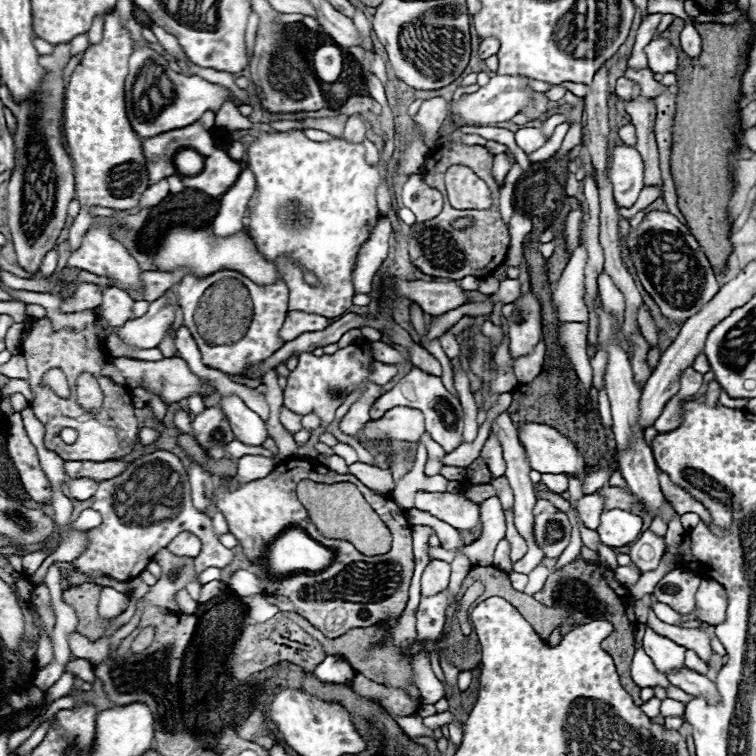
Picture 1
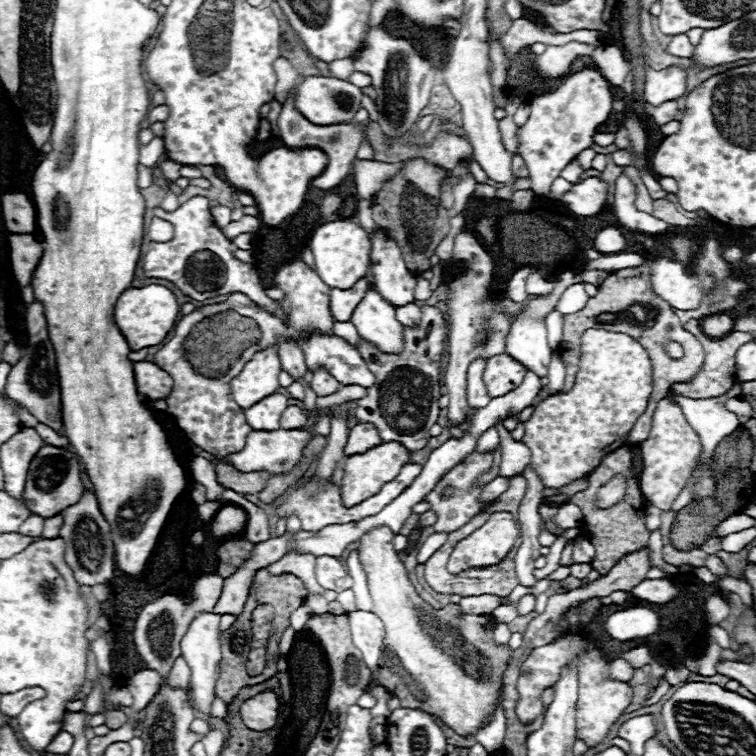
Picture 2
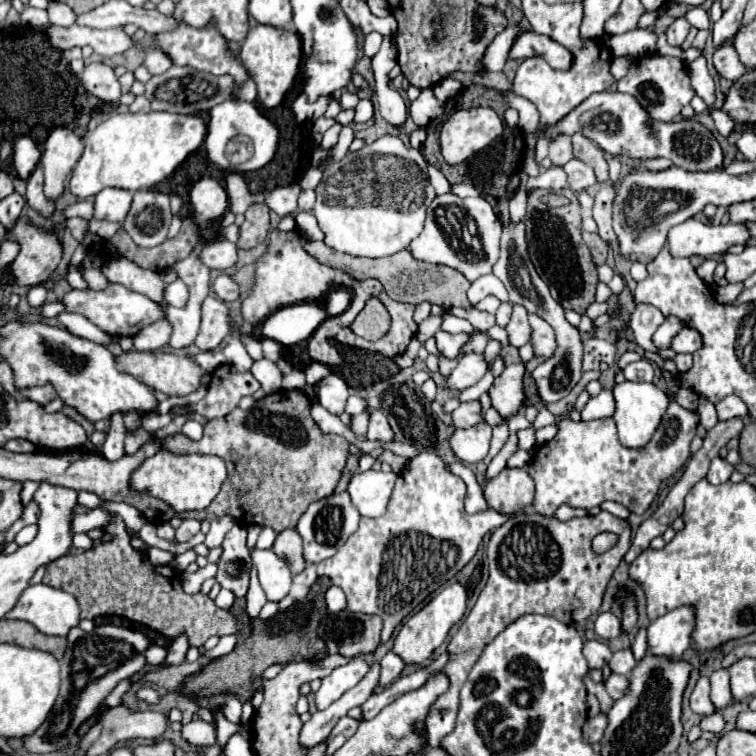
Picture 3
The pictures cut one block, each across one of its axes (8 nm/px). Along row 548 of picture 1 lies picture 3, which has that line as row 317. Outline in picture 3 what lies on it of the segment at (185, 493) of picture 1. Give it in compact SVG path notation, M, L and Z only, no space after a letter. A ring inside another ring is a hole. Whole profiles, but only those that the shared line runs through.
M108 284L108 288L100 292L94 292L91 288L72 290L62 298L62 304L66 306L68 312L82 314L84 318L88 318L92 324L96 324L100 330L104 330L110 336L136 336L142 328L146 328L148 324L164 316L164 310L148 296L132 292L120 284ZM208 296L202 305L201 331L196 338L196 345L200 350L216 350L222 340L230 334L228 324L228 304L218 300L216 296Z

